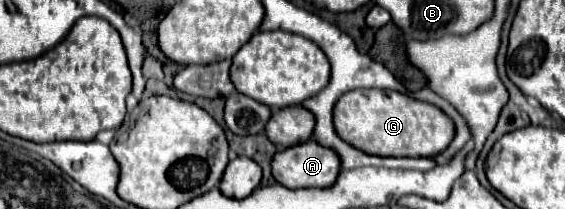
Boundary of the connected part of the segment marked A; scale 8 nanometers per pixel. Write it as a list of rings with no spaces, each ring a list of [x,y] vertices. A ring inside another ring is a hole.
[[[315,140],[283,148],[273,158],[273,178],[287,188],[327,188],[339,172],[339,154]]]

